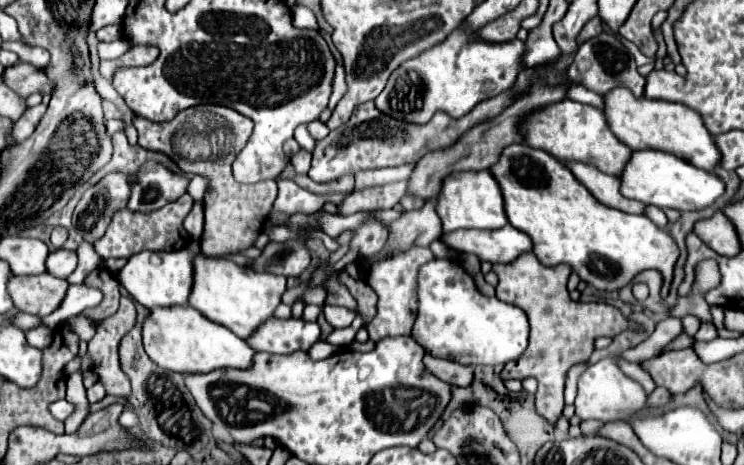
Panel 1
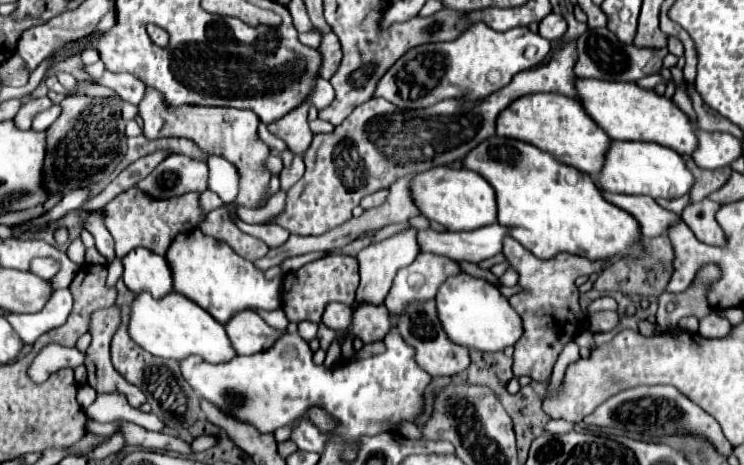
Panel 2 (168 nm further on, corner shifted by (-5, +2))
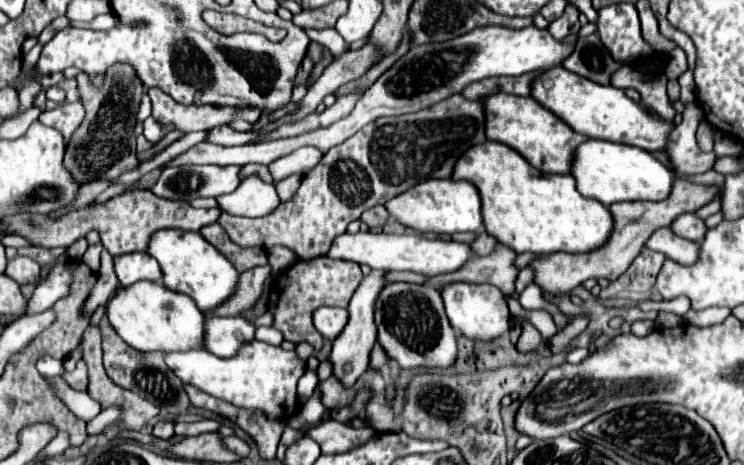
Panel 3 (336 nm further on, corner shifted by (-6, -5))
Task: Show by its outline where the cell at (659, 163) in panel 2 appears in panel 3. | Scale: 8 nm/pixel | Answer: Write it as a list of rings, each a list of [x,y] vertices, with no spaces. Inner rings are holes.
[[[587,139],[573,151],[571,177],[577,183],[577,191],[589,199],[597,199],[605,207],[619,201],[663,201],[673,185],[673,173],[651,153],[639,147]]]

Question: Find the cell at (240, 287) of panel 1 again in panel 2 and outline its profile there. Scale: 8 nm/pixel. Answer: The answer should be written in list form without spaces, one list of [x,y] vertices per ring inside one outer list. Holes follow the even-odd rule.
[[[194,230],[188,236],[176,236],[172,248],[166,252],[168,262],[172,264],[176,292],[184,294],[200,308],[210,312],[220,324],[228,324],[238,312],[244,310],[276,310],[280,308],[280,288],[282,276],[272,280],[266,278],[264,270],[256,268],[252,262],[238,256],[228,244],[204,236],[200,230]]]

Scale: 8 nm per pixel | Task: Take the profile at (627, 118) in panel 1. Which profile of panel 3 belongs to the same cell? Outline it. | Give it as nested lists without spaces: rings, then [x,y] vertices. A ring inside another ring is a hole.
[[[553,67],[539,73],[531,83],[531,97],[545,109],[553,111],[553,115],[565,121],[573,131],[585,137],[635,145],[645,151],[663,151],[667,145],[671,123],[659,115],[647,113],[641,103],[629,101],[623,89],[613,85],[597,85],[581,75],[567,71],[565,67]]]

